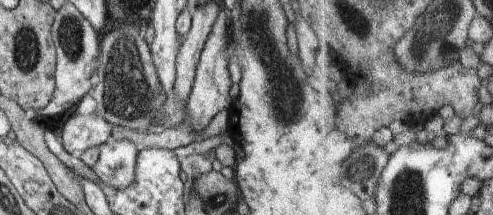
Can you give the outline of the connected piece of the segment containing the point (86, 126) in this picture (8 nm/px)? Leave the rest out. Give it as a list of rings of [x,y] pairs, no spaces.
[[[94,112],[87,115],[71,113],[63,126],[60,140],[71,155],[79,155],[88,148],[100,147],[109,141],[111,130],[112,125]]]

